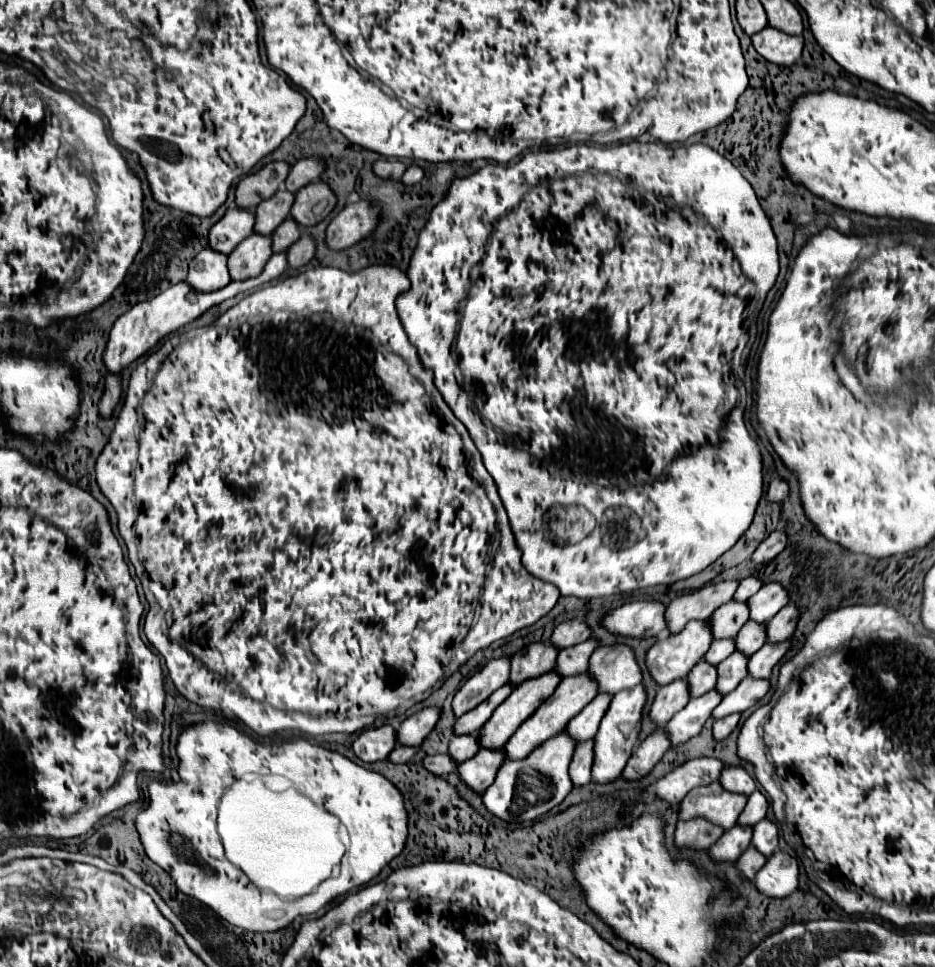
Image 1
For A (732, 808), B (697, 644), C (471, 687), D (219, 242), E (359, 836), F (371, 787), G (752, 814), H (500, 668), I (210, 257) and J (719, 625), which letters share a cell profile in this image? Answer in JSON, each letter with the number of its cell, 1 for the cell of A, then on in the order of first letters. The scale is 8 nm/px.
{"A":1,"B":2,"C":3,"D":4,"E":5,"F":5,"G":6,"H":3,"I":7,"J":8}

